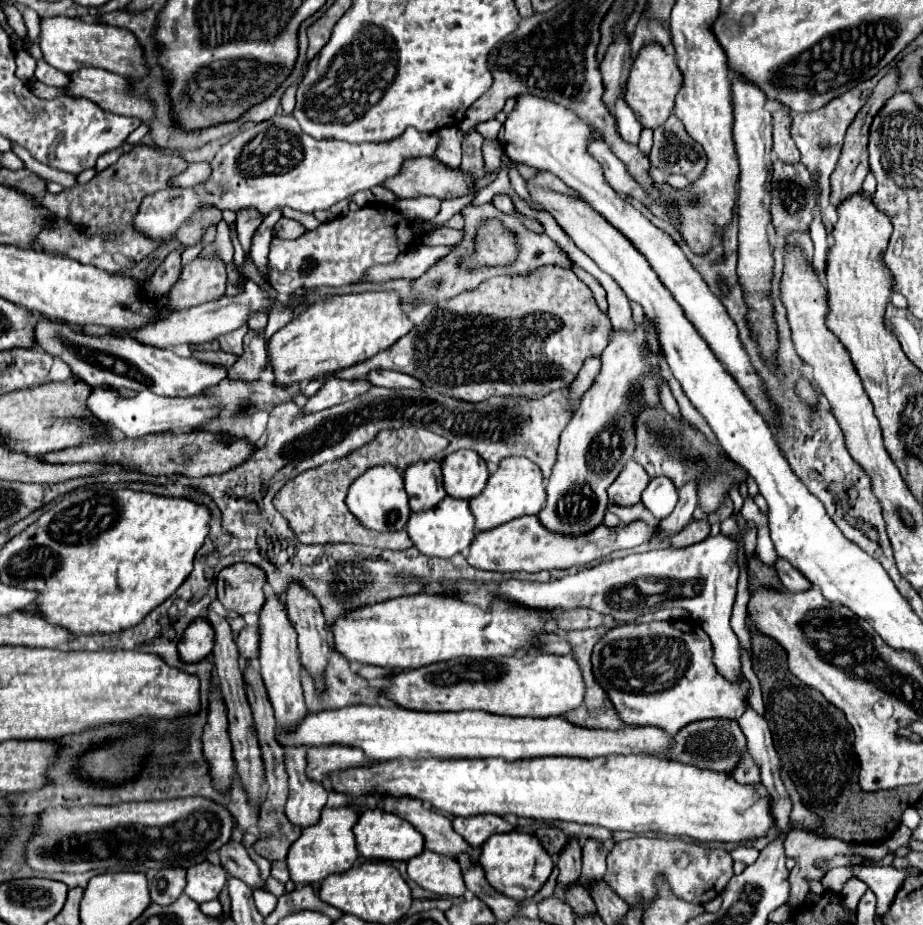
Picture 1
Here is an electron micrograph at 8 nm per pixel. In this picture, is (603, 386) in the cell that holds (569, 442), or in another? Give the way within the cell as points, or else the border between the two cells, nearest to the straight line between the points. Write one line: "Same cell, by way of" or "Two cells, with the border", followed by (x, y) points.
Same cell, by way of (570, 442)

